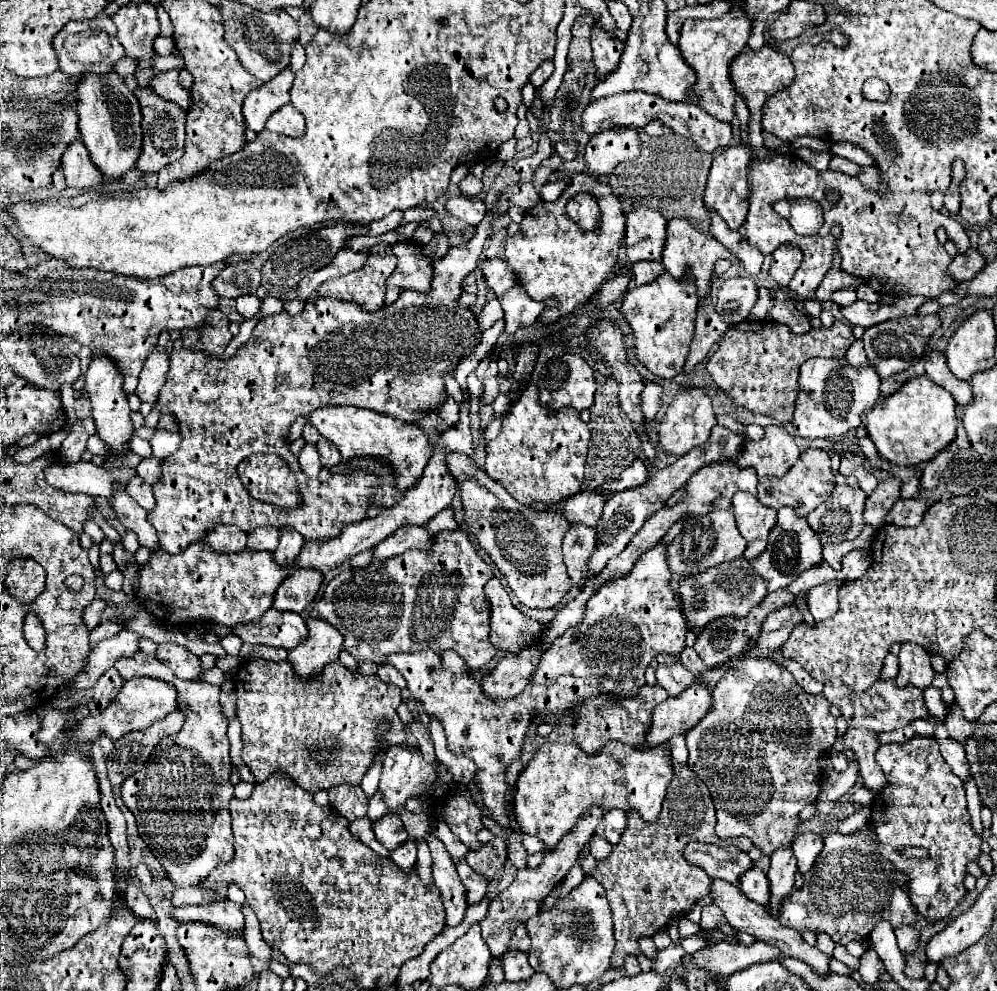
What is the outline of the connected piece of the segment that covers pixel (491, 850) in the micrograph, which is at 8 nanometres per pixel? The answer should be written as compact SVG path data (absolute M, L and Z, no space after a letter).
M497 837L495 841L483 845L479 851L475 853L467 853L465 857L467 865L479 873L481 877L485 877L487 883L493 881L495 873L503 867L503 863L507 861L507 847L505 847L505 841L501 837Z

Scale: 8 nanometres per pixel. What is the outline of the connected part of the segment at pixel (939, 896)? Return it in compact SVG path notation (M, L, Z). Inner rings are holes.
M915 737L899 745L881 745L877 761L889 785L875 795L869 825L877 833L881 855L911 877L909 897L927 923L933 925L945 919L967 895L963 887L965 867L969 861L977 861L981 853L981 839L969 825L963 781L947 769L939 745L931 737ZM905 847L927 847L929 859L909 861L901 855Z

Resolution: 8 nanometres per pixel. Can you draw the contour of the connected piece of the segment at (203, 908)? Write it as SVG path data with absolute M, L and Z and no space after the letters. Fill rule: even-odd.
M226 902L226 905L186 905L181 909L171 909L169 915L175 921L187 923L187 921L197 921L197 923L207 923L215 925L217 929L225 929L229 935L241 931L244 916L240 905L234 902Z

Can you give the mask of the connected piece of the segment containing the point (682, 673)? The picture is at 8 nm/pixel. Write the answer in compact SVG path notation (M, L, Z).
M675 663L671 667L659 665L657 671L655 671L655 675L657 675L657 683L663 685L663 689L671 697L683 693L687 687L691 687L695 683L695 677L681 663Z

